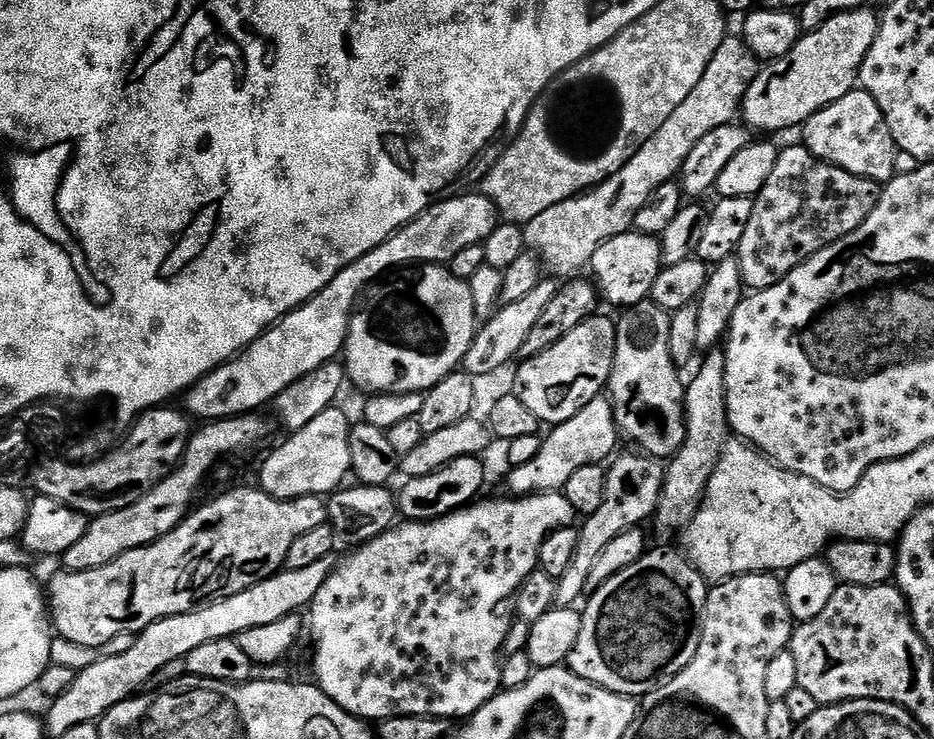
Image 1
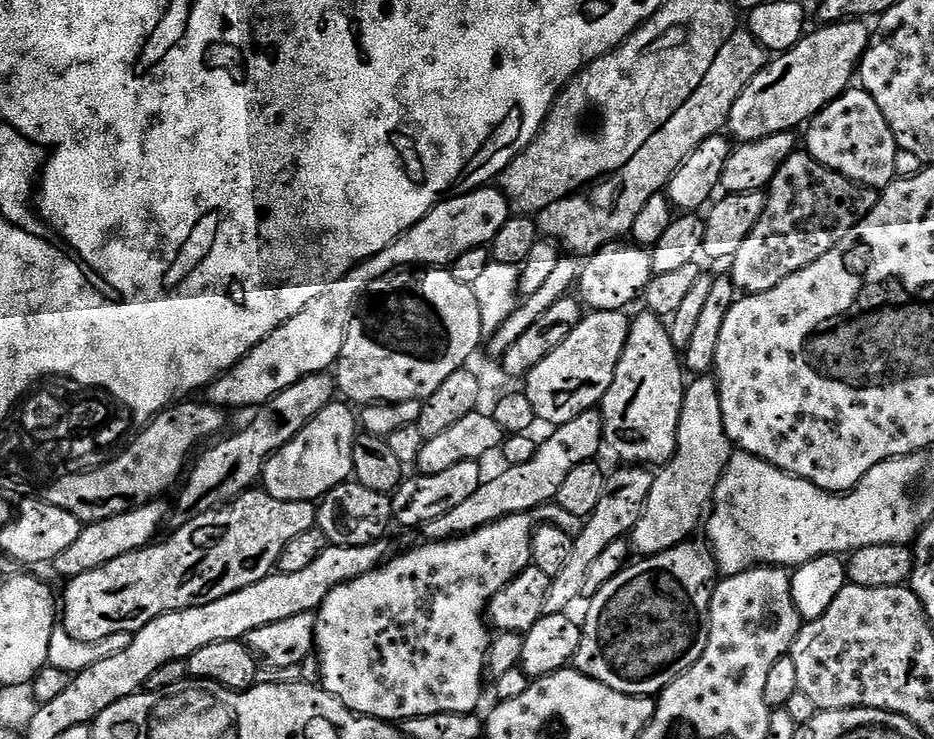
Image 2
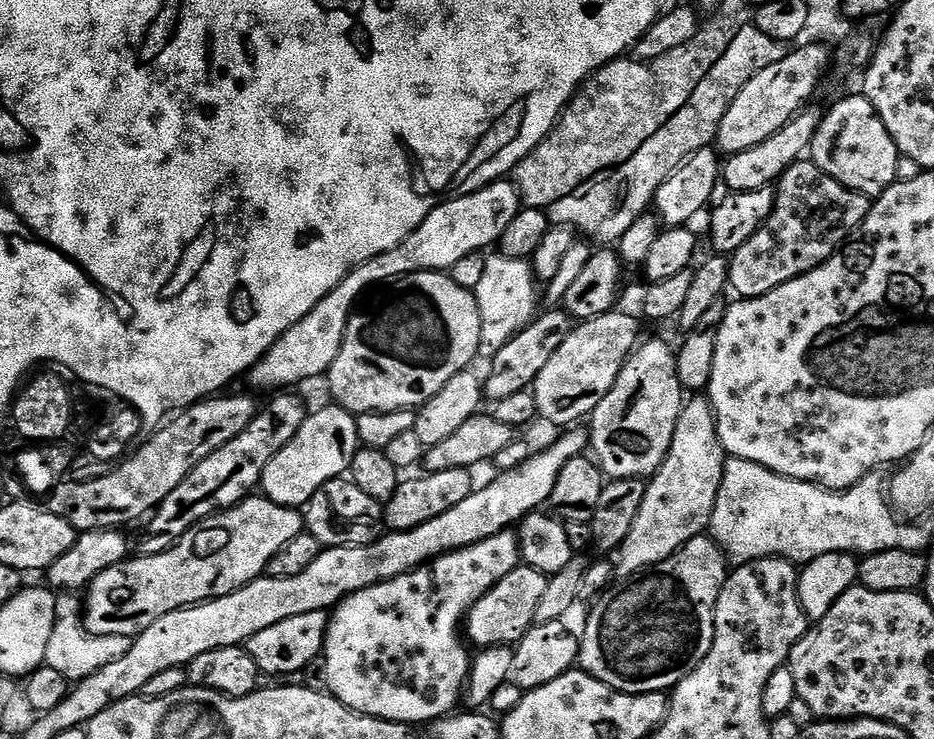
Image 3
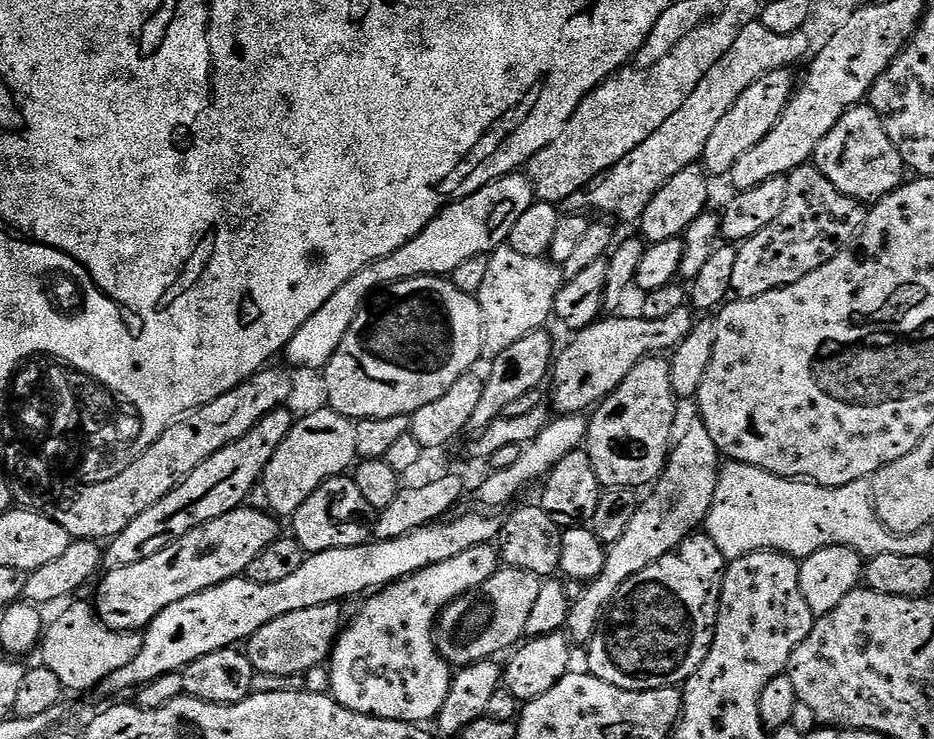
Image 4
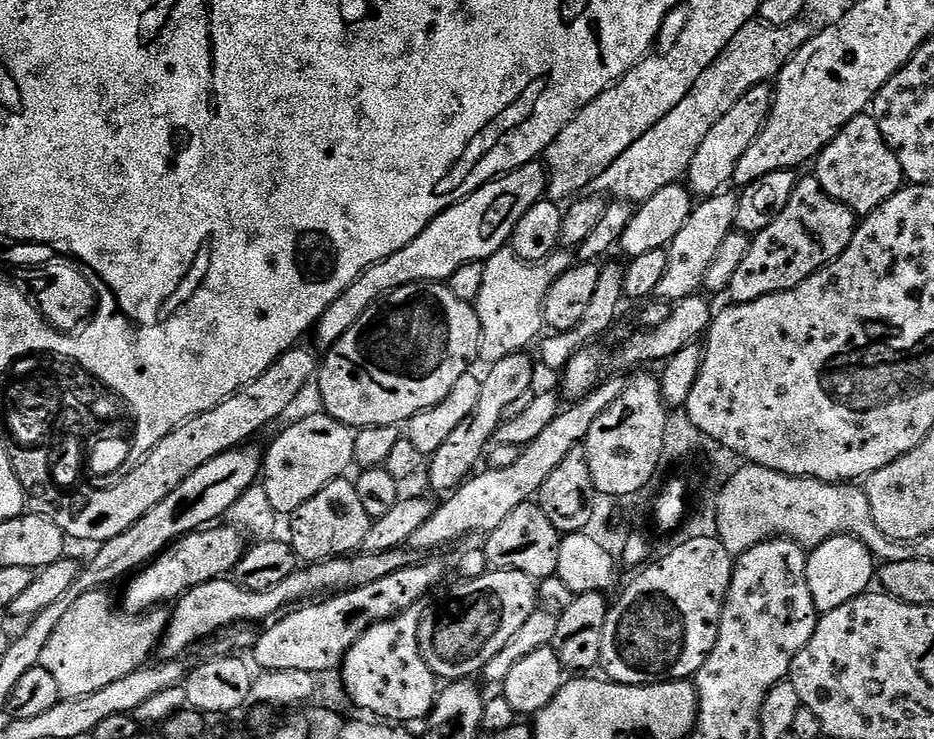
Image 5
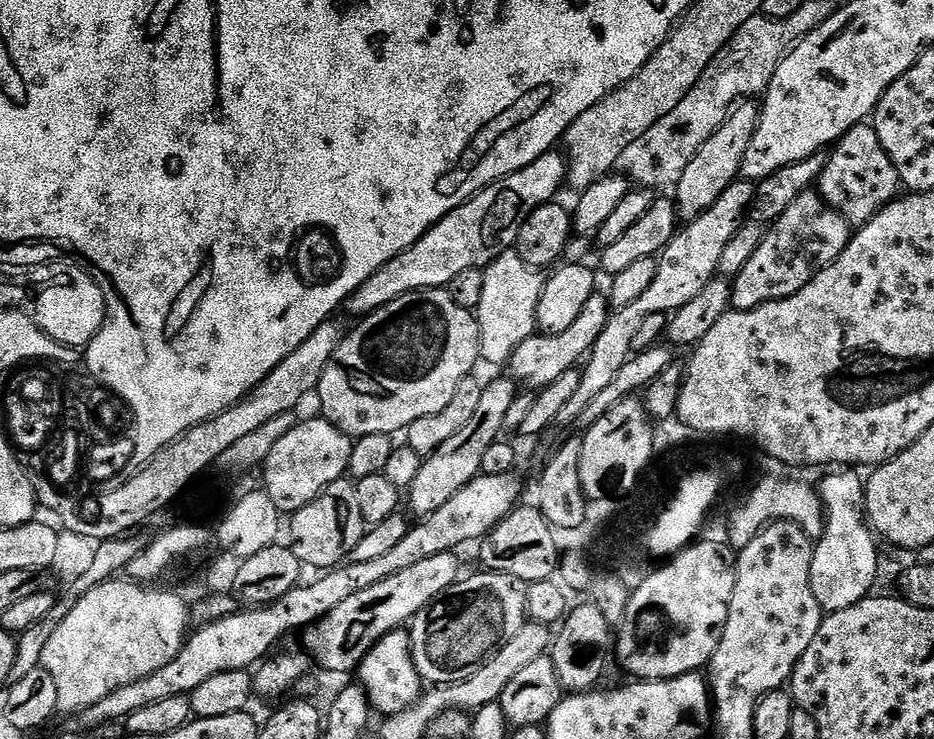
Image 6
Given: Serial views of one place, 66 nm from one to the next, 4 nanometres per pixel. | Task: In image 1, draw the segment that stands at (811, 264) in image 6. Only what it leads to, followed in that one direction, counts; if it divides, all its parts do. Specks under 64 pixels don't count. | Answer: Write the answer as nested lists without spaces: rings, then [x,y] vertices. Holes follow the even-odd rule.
[[[803,146],[783,149],[778,162],[774,162],[770,178],[766,178],[766,186],[762,186],[760,193],[754,197],[754,214],[750,214],[750,226],[746,226],[746,234],[742,234],[742,242],[736,251],[735,259],[740,262],[745,289],[759,290],[774,286],[799,264],[826,246],[846,238],[846,234],[858,230],[858,226],[870,218],[874,206],[878,206],[881,191],[881,185],[870,178],[855,176],[838,166],[827,164]]]

